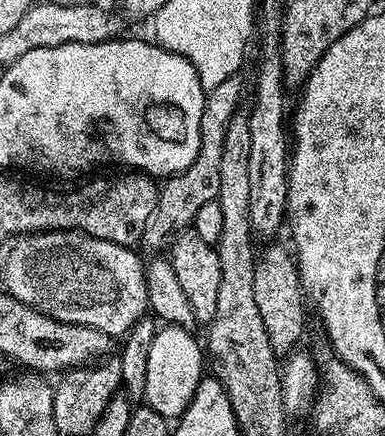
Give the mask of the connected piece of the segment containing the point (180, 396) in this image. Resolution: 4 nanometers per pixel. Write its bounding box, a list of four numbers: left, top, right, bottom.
[144,325,204,420]

